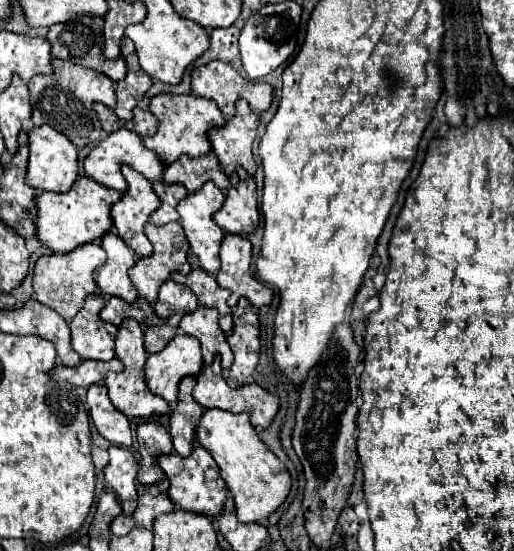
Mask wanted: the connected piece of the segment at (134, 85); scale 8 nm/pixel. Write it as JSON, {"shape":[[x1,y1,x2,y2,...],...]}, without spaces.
{"shape":[[122,37,120,41,120,47,122,47,122,57,126,61,126,77,122,81,116,83,116,109,114,113,128,121,132,119,132,109,136,107,138,99,146,95,146,91,150,89,152,85,152,79,148,77,148,73,142,71,142,67,138,65,138,59,136,59,136,51,132,47,132,41,128,37]]}

